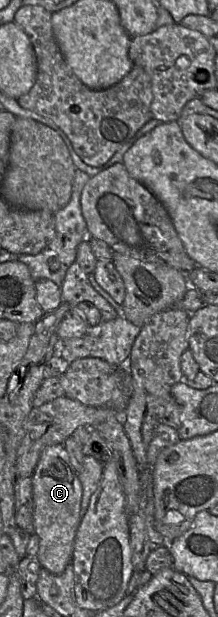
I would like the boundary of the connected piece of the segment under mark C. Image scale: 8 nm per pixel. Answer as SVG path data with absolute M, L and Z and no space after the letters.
M62 444L43 449L31 480L34 532L39 536L39 549L36 555L42 568L59 575L72 563L75 536L82 519L83 494L78 473L71 465L69 455Z

